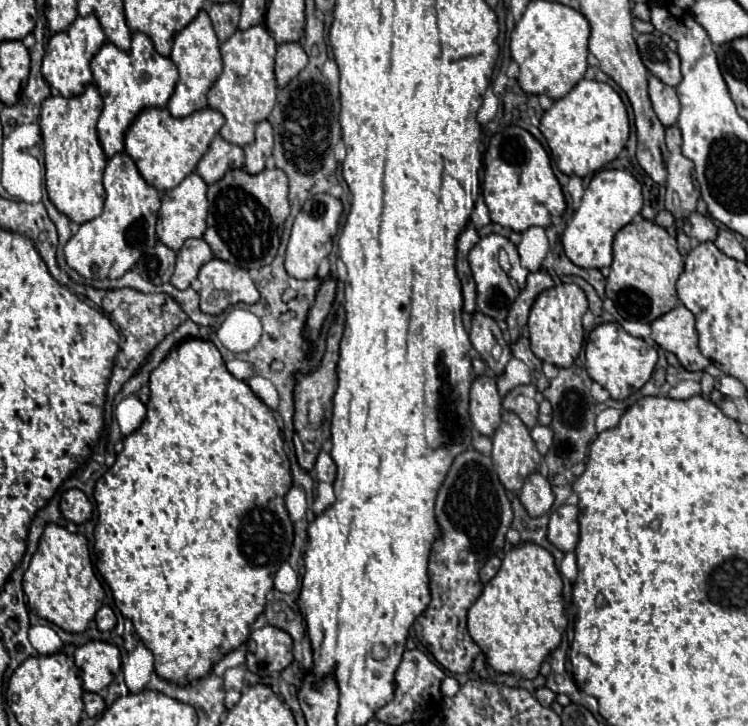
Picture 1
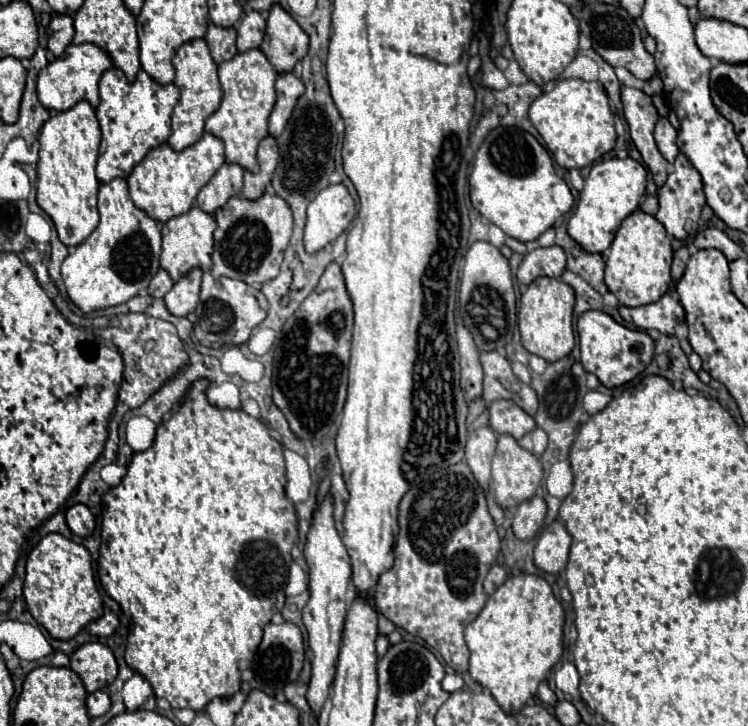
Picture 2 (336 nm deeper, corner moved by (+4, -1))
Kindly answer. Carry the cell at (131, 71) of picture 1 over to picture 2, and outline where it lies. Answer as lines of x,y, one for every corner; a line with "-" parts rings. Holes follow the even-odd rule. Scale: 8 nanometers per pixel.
111,68
99,82
99,94
101,102
95,112
101,126
99,150
103,154
97,158
97,180
107,184
113,178
127,178
131,170
147,156
147,152
167,142
171,132
171,112
179,100
179,90
175,84
157,84
143,70
131,84
119,68

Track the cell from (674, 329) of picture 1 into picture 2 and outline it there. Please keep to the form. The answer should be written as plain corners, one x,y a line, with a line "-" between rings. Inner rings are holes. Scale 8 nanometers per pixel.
671,294
661,296
657,302
643,304
637,308
617,306
621,318
641,330
659,330
661,334
673,334
675,326
683,318
683,306

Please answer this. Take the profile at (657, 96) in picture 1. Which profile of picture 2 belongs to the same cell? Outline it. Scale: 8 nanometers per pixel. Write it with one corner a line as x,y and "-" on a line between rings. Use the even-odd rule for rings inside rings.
661,118
661,120
657,122
657,126
655,126
655,142
657,142
659,152
665,156
665,160
667,160
669,164
673,164
673,160
675,160
677,154
679,154
679,148
677,148
677,144
675,144
675,140
677,140
675,128
669,124
667,118

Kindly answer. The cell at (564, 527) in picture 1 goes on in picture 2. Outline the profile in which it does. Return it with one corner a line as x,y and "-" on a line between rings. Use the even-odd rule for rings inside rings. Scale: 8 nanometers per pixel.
555,520
543,530
543,534
537,540
535,556
533,556
535,566
541,572
549,572
549,574
563,572
567,566
569,546
571,546
569,532
559,520

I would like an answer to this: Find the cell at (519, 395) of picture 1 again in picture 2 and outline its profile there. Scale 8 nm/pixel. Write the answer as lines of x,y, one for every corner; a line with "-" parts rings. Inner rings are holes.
497,400
489,408
489,426
497,434
509,434
515,440
535,428
535,420
511,400

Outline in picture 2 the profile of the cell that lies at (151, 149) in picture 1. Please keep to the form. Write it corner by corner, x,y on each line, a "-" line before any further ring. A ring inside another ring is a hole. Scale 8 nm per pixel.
205,132
199,142
185,148
183,152
175,152
169,144
161,144
153,148
141,164
137,164
127,178
129,196
139,210
143,210
155,222
167,222
173,216
181,216
193,208
199,190
213,178
213,174
225,162
223,142

